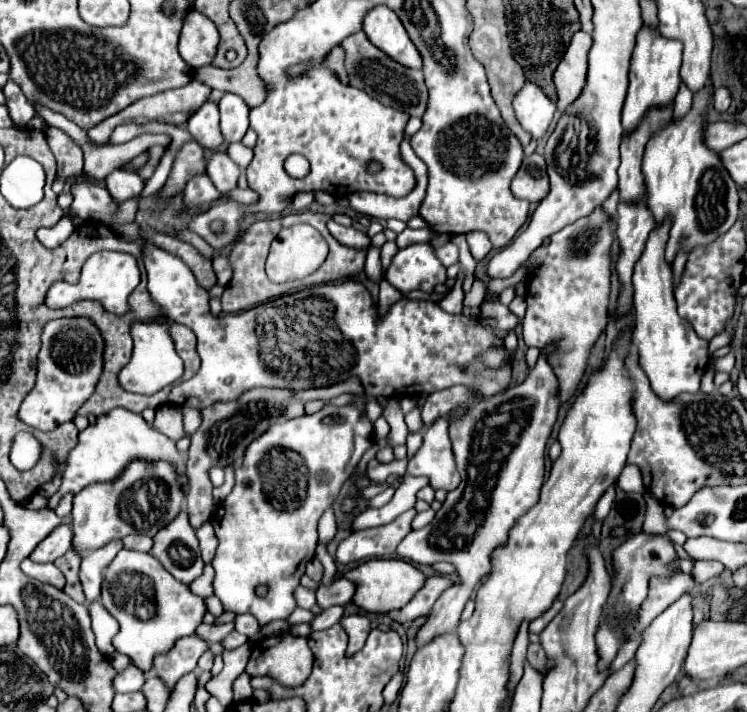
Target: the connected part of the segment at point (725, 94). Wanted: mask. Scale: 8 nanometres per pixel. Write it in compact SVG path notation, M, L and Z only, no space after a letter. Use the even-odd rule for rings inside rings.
M727 87L715 89L715 95L713 95L713 107L715 107L719 113L723 113L723 111L729 109L729 105L731 105L731 93L729 93L729 89L727 89Z

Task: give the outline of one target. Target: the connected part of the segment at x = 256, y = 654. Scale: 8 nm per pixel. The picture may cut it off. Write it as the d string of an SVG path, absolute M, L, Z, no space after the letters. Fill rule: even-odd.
M291 633L263 637L253 645L249 659L249 677L267 675L285 687L303 685L311 675L313 655L307 639Z

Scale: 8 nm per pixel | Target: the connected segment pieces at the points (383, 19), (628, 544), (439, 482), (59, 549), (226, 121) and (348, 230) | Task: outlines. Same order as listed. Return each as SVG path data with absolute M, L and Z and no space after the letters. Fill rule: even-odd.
M375 7L367 15L363 31L371 39L371 43L375 43L375 47L379 47L387 55L391 55L391 59L395 59L411 69L423 67L423 59L421 59L419 51L415 49L413 41L409 39L407 31L401 25L395 11L391 11L389 7Z
M631 533L615 551L613 551L613 567L615 567L615 587L609 593L607 605L613 607L613 615L623 615L623 611L635 611L635 607L647 597L647 579L651 575L673 575L669 569L669 561L677 557L671 541L665 535L647 535L647 533Z
M445 417L437 419L423 433L423 445L409 459L407 473L409 475L423 475L423 477L427 477L429 485L435 491L437 489L445 489L445 491L449 492L458 487L461 477L457 472Z
M59 525L55 527L55 531L51 531L51 535L47 535L47 539L43 539L43 543L39 543L39 547L35 547L31 559L39 563L53 563L57 557L65 555L71 549L71 539L73 539L71 527Z
M225 93L219 101L221 111L221 135L227 143L241 141L245 131L249 129L249 105L243 97L235 93Z
M331 219L331 223L327 223L329 227L329 233L341 243L341 245L347 245L347 247L369 247L369 237L363 233L363 231L357 231L353 227L343 227Z

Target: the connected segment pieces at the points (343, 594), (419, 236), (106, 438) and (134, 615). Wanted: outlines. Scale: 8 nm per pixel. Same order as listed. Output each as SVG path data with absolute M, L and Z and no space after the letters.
M345 577L335 581L333 585L319 583L319 587L317 587L317 605L321 609L329 609L333 605L345 605L345 603L351 601L353 593L355 593L355 585L351 581L347 581Z
M425 227L425 229L405 229L397 235L397 247L403 249L407 245L413 245L413 243L427 243L431 239L431 229Z
M113 409L111 413L97 417L95 425L89 425L85 431L79 433L79 443L67 457L63 483L61 483L57 495L49 499L47 509L55 509L59 505L59 501L63 499L63 495L67 495L67 493L77 495L87 485L109 483L109 481L119 479L123 475L123 471L127 469L127 465L135 459L141 459L141 461L147 461L147 463L167 461L169 465L175 467L175 473L177 473L181 487L187 489L185 459L179 455L175 441L171 441L167 435L159 433L157 429L149 427L147 421L141 415L127 411L127 409Z
M121 549L105 569L103 577L101 603L121 625L113 639L113 647L143 671L151 671L155 653L169 651L177 639L195 633L207 611L203 599L193 595L185 583L179 583L163 569L151 553Z

